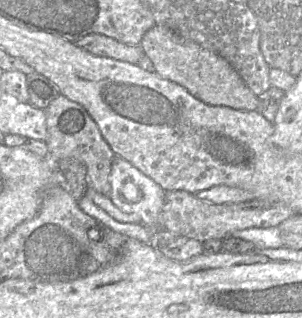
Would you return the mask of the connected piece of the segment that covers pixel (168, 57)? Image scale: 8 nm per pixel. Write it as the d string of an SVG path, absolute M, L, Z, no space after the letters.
M155 24L144 34L140 47L153 63L154 73L181 85L200 101L235 110L257 110L258 96L250 90L234 68L215 52L159 24Z

